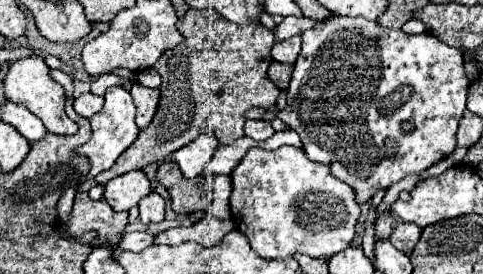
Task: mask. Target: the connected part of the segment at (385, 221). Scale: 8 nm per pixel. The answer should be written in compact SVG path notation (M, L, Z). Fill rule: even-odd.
M382 211L378 213L378 219L376 219L376 239L390 237L390 233L392 233L392 215L390 211Z

